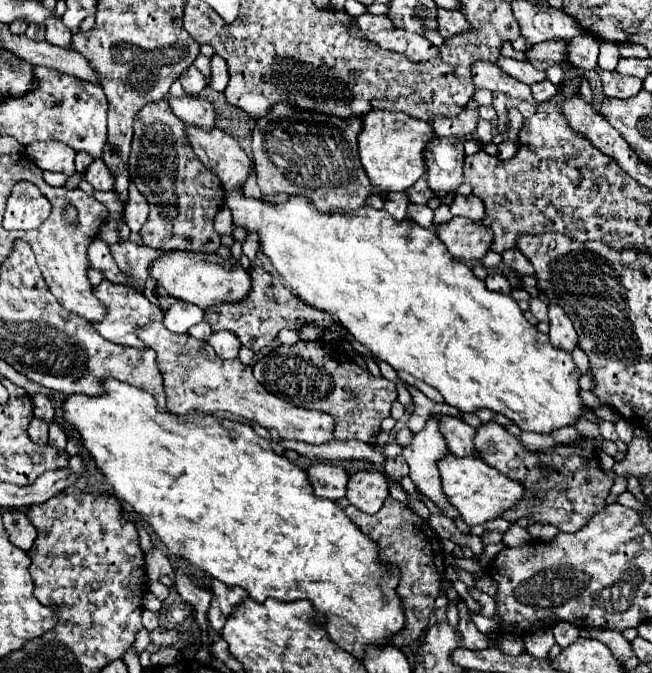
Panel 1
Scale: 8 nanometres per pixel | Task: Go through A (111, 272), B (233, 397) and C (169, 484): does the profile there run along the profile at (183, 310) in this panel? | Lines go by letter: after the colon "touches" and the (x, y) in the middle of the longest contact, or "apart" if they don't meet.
A: apart
B: touches (171, 330)
C: apart

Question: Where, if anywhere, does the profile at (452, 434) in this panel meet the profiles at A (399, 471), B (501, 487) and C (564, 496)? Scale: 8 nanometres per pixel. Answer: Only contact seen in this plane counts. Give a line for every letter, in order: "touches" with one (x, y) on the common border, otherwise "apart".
A: apart
B: touches (460, 455)
C: touches (473, 442)

